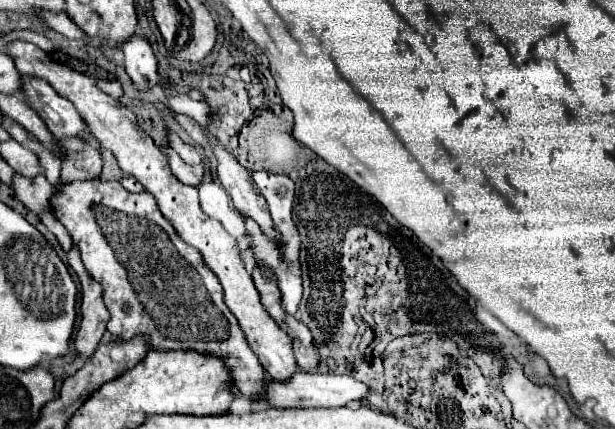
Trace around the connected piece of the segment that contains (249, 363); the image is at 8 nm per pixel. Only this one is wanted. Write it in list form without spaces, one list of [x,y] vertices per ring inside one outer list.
[[[85,180],[59,186],[49,202],[55,218],[67,228],[73,244],[79,248],[87,274],[103,286],[103,302],[111,314],[107,330],[115,338],[127,342],[135,336],[143,336],[153,350],[193,350],[221,358],[241,392],[247,398],[257,400],[263,388],[265,370],[249,348],[243,330],[237,324],[237,318],[225,306],[217,276],[207,268],[197,248],[177,238],[173,226],[169,226],[163,214],[159,214],[159,208],[151,194],[127,192],[117,180]]]

